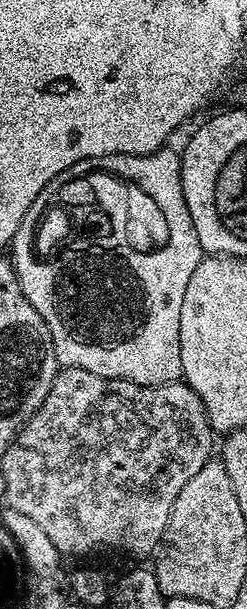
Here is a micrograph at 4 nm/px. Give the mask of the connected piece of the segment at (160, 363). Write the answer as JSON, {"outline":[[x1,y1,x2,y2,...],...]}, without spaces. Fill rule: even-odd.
{"outline":[[162,148,153,154,104,154,101,157,105,161,105,169,113,166,129,174,130,180,138,182,147,196,154,197,160,206,165,206,169,226,173,226,173,242,169,242,169,250,161,250,161,254,117,254,117,258,105,258,101,266,113,266,113,270,105,270,105,282,97,278,89,294,85,294,85,290,65,290,65,294,57,294,57,286,53,286,53,282,57,282,57,270,34,273,30,282,24,272,18,273,17,283,25,287,25,298,31,300,39,316,43,316,51,332,55,356,62,367,83,368,87,372,95,372,95,376,122,378,144,386,167,384,182,377,179,308,183,308,187,283,191,281,191,272,195,272,201,263,203,251,181,183,181,155,176,149,169,149]]}

